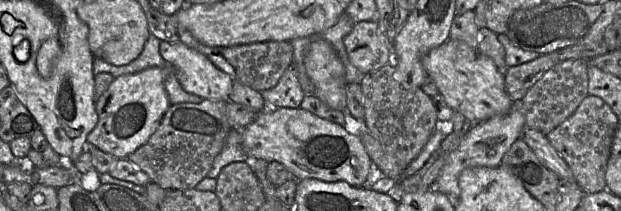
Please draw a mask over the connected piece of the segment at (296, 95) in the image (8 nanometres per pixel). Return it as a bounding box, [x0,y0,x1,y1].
[260,61,304,111]

